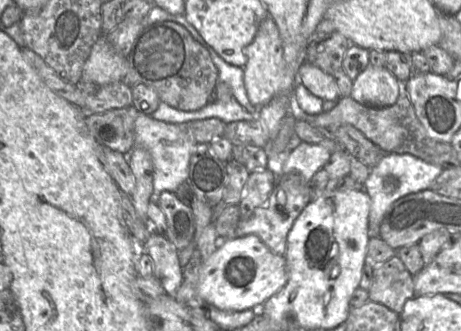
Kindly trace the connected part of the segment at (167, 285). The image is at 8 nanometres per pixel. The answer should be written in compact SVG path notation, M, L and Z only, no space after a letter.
M154 231L145 243L144 250L153 260L153 274L163 286L165 293L175 296L183 282L179 250L161 231Z

